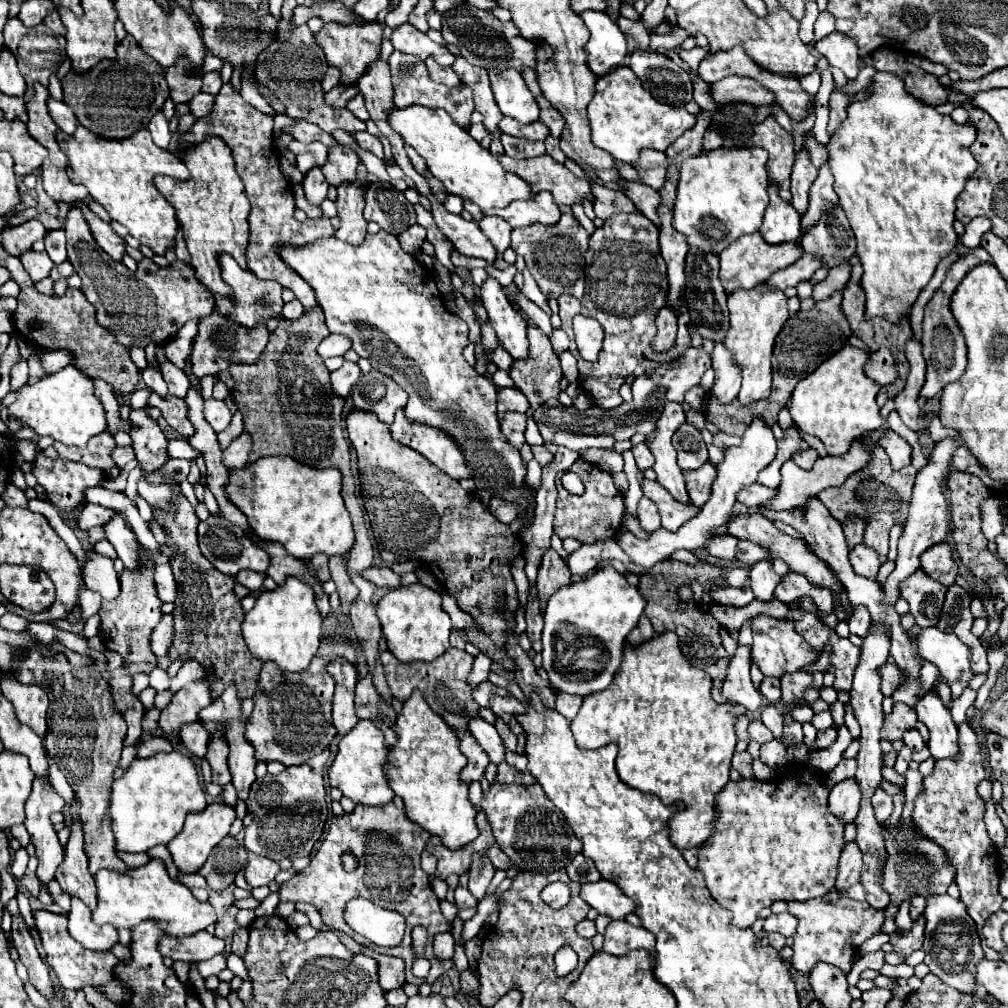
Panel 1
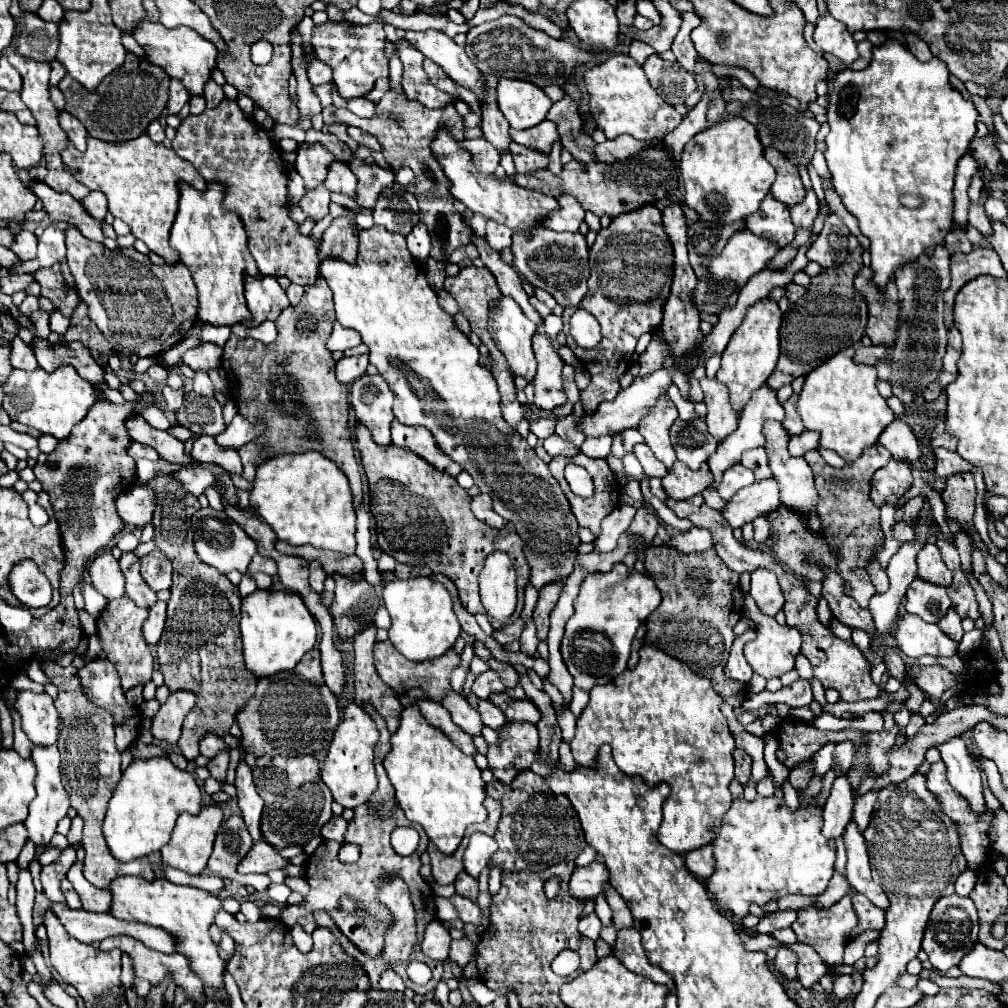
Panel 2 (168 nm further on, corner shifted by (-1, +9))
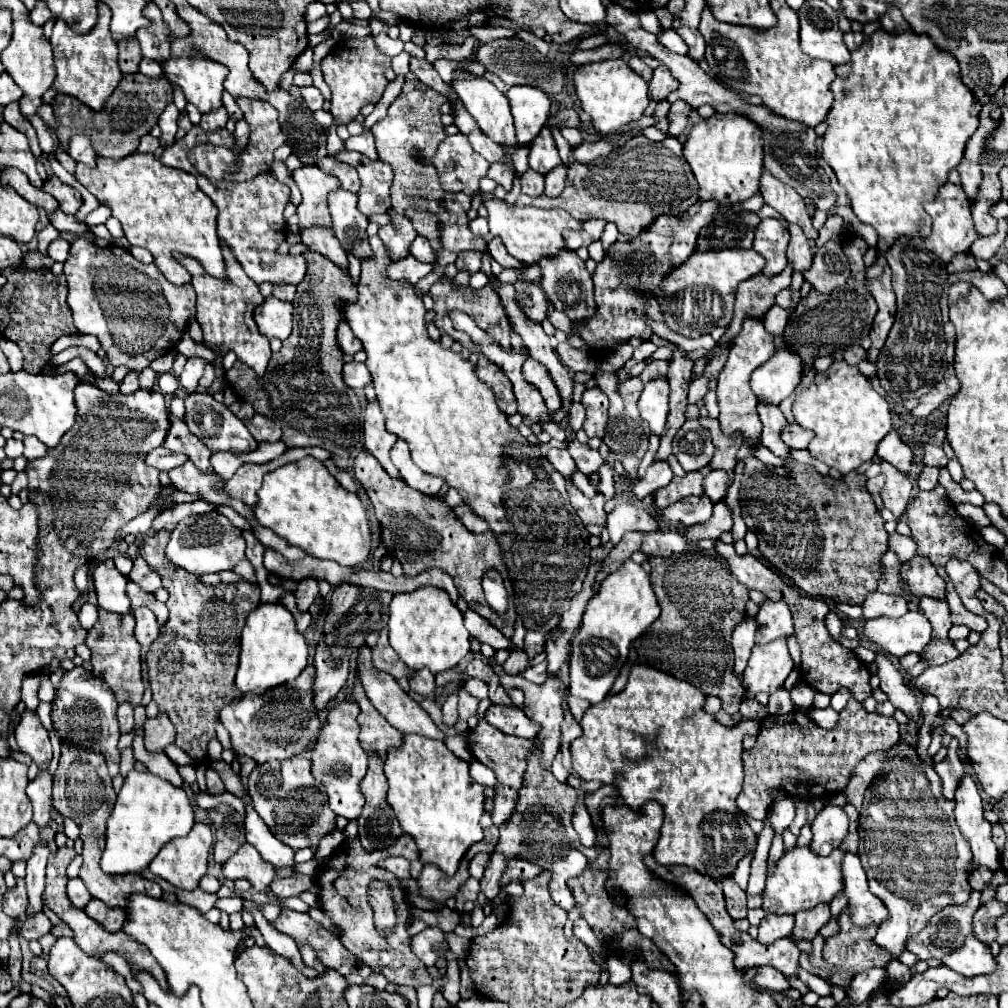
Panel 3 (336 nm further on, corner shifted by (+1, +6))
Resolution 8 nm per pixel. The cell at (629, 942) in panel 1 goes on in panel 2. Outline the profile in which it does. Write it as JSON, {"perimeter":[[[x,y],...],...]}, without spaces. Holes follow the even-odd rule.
{"perimeter":[[[622,929],[618,933],[618,941],[616,941],[616,947],[614,947],[614,957],[620,959],[620,963],[624,963],[630,971],[654,981],[654,983],[660,983],[660,985],[666,985],[670,991],[674,991],[674,981],[672,977],[662,971],[660,967],[652,965],[646,957],[646,951],[642,947],[642,939],[640,939],[640,933],[636,933],[634,929]]]}

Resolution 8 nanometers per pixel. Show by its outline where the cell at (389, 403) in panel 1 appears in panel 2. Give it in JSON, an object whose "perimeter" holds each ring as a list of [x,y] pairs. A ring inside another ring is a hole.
{"perimeter":[[[364,375],[352,383],[350,399],[358,421],[372,431],[376,445],[388,447],[390,425],[394,421],[394,415],[392,415],[394,399],[388,383],[384,383],[380,375],[376,377]]]}

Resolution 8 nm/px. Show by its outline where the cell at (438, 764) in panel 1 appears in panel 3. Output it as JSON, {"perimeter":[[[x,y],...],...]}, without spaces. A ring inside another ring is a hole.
{"perimeter":[[[404,734],[402,746],[386,752],[384,774],[388,780],[388,804],[394,808],[402,832],[408,832],[416,840],[422,864],[436,864],[442,872],[452,876],[458,870],[460,858],[468,846],[484,838],[480,826],[480,818],[484,814],[484,786],[472,780],[470,764],[454,756],[440,740],[432,740],[420,734]]]}

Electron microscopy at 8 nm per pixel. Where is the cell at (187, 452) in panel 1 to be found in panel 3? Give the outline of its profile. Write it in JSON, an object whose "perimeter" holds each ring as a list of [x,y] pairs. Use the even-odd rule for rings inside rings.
{"perimeter":[[[254,414],[248,422],[246,428],[250,430],[250,434],[254,434],[254,438],[258,442],[276,442],[280,440],[280,428],[266,416],[262,414]]]}

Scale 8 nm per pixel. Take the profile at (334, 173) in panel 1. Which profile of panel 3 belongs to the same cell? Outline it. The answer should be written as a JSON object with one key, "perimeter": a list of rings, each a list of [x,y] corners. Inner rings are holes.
{"perimeter":[[[340,186],[338,190],[330,192],[328,206],[330,206],[334,232],[342,248],[346,252],[350,250],[360,260],[368,258],[370,256],[370,246],[366,236],[368,218],[356,208],[356,194],[350,194],[348,190],[342,190]]]}

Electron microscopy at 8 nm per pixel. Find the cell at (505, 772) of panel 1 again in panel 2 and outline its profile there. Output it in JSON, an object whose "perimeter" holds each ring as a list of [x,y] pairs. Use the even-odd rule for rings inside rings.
{"perimeter":[[[506,723],[498,731],[498,743],[488,745],[488,763],[498,781],[510,784],[532,763],[538,729],[532,723]]]}

